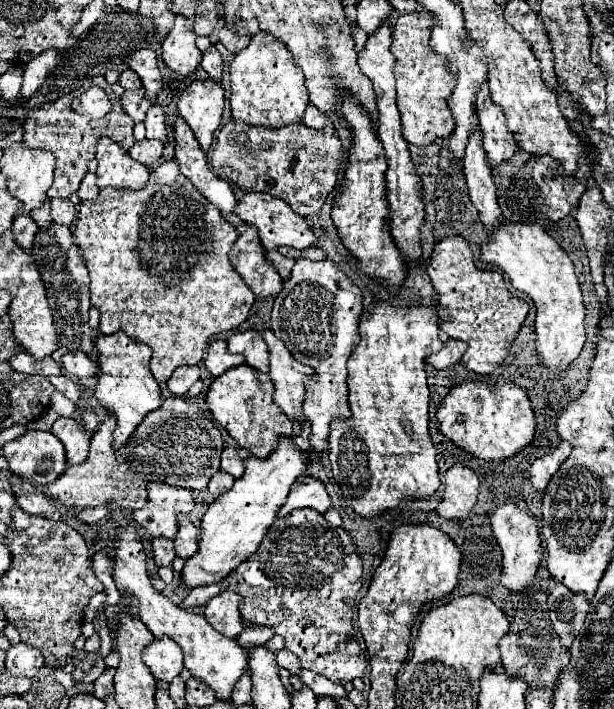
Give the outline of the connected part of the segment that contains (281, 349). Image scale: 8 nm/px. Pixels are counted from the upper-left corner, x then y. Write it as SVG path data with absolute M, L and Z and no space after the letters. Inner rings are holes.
M265 330L263 338L269 346L269 360L271 370L269 376L275 384L275 404L291 416L291 420L297 420L299 424L305 424L303 416L303 400L305 400L305 380L313 374L309 366L303 366L293 358L293 354L285 348L285 344L271 332Z

